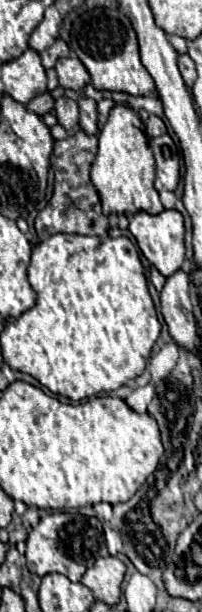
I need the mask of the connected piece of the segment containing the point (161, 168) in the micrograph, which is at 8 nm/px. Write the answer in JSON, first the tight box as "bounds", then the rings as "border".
{"bounds":[149,135,179,191],"border":[[[161,135],[149,141],[155,161],[157,161],[157,177],[155,187],[175,191],[179,183],[179,147],[173,143],[169,135]]]}

